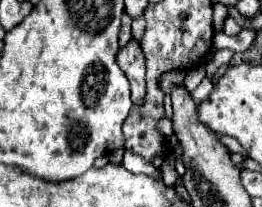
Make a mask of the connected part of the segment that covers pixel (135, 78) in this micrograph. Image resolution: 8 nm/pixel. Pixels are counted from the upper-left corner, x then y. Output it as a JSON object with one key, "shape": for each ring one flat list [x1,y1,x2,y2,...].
{"shape":[[130,41,126,47,118,51,118,65,124,71,124,75,130,81,132,89,132,103,142,105,146,95,146,67,144,67,144,53,140,51,140,45,136,41]]}

